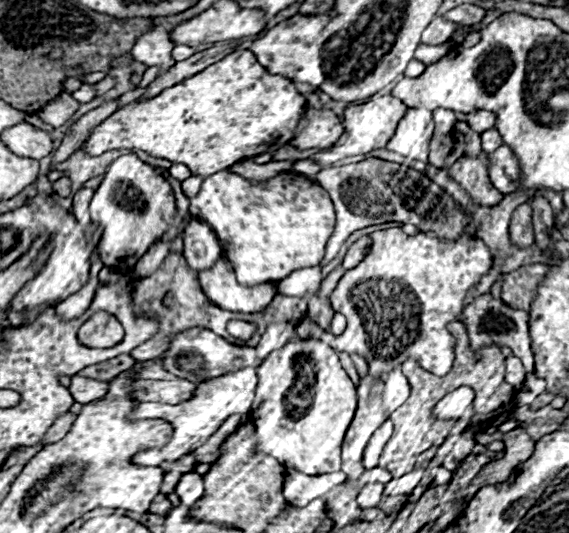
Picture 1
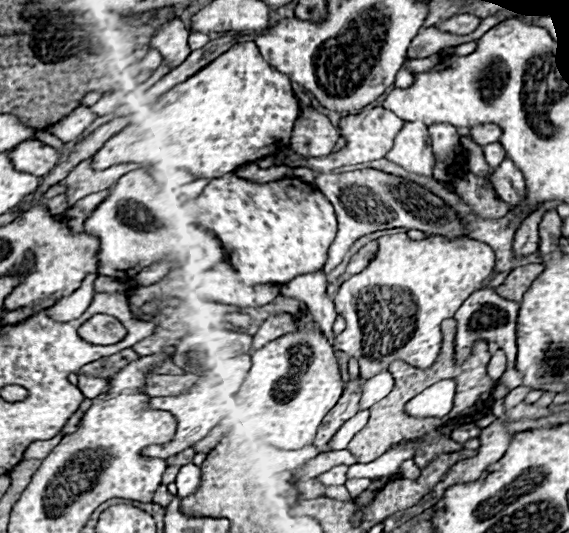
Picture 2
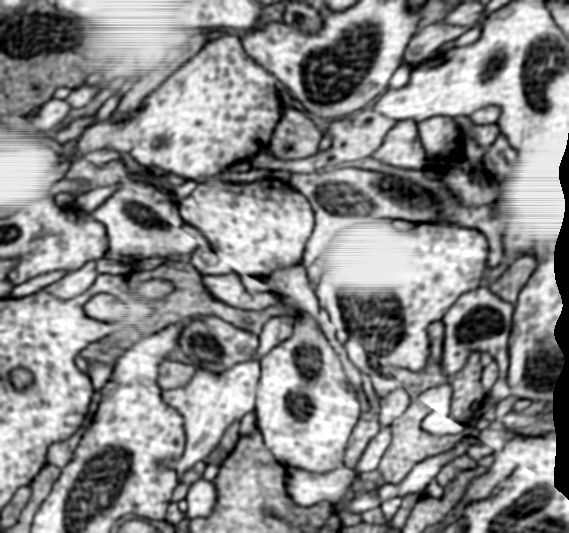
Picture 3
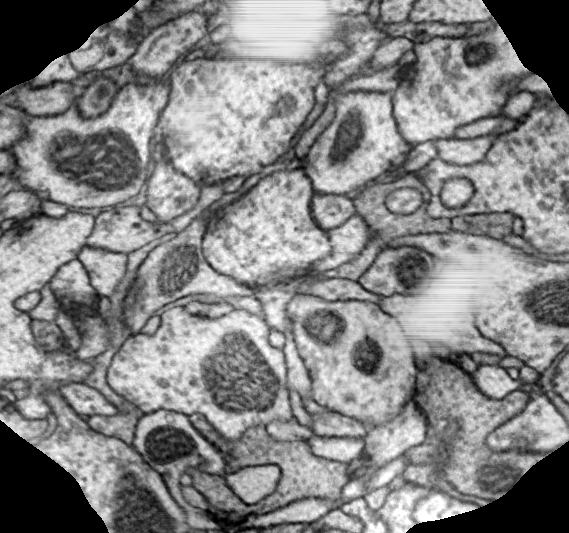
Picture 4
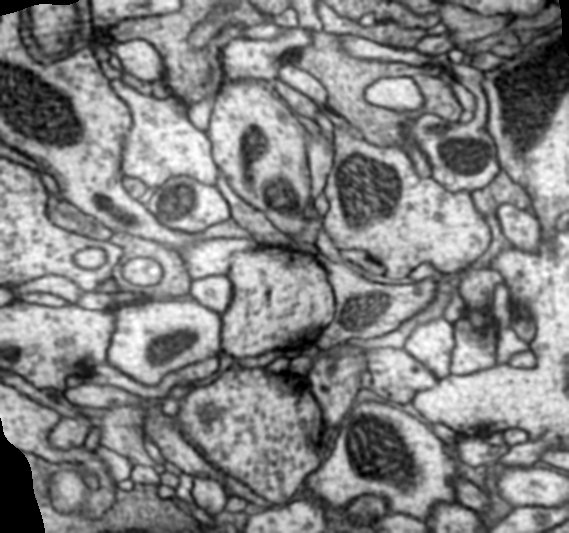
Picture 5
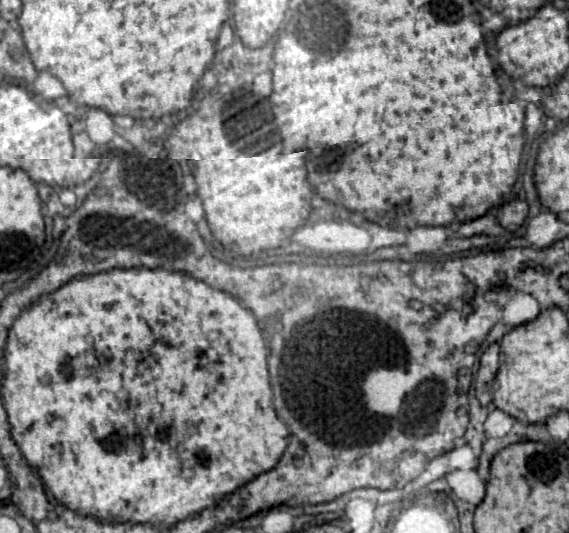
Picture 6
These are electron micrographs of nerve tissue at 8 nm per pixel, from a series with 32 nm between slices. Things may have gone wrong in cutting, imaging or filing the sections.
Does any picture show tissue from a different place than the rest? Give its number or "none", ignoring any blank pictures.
6

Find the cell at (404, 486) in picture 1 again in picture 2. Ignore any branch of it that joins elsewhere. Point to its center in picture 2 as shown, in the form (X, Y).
(387, 466)

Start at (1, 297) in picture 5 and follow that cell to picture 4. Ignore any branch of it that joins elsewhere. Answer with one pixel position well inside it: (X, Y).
(522, 105)

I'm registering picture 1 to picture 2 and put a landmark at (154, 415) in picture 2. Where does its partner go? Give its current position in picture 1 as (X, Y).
(149, 422)

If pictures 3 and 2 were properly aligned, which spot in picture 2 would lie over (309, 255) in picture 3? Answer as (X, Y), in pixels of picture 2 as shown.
(331, 262)

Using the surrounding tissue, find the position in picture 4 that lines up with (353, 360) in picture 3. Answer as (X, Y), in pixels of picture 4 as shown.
(285, 363)

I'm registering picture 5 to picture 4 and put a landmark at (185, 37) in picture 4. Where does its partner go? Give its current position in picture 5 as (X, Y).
(266, 523)

